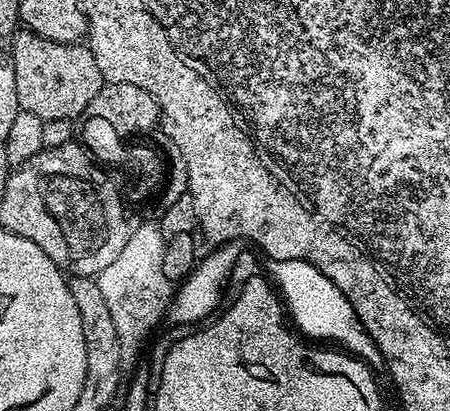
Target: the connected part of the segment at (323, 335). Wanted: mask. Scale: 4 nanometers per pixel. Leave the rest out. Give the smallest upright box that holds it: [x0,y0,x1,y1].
[270,260,384,370]

